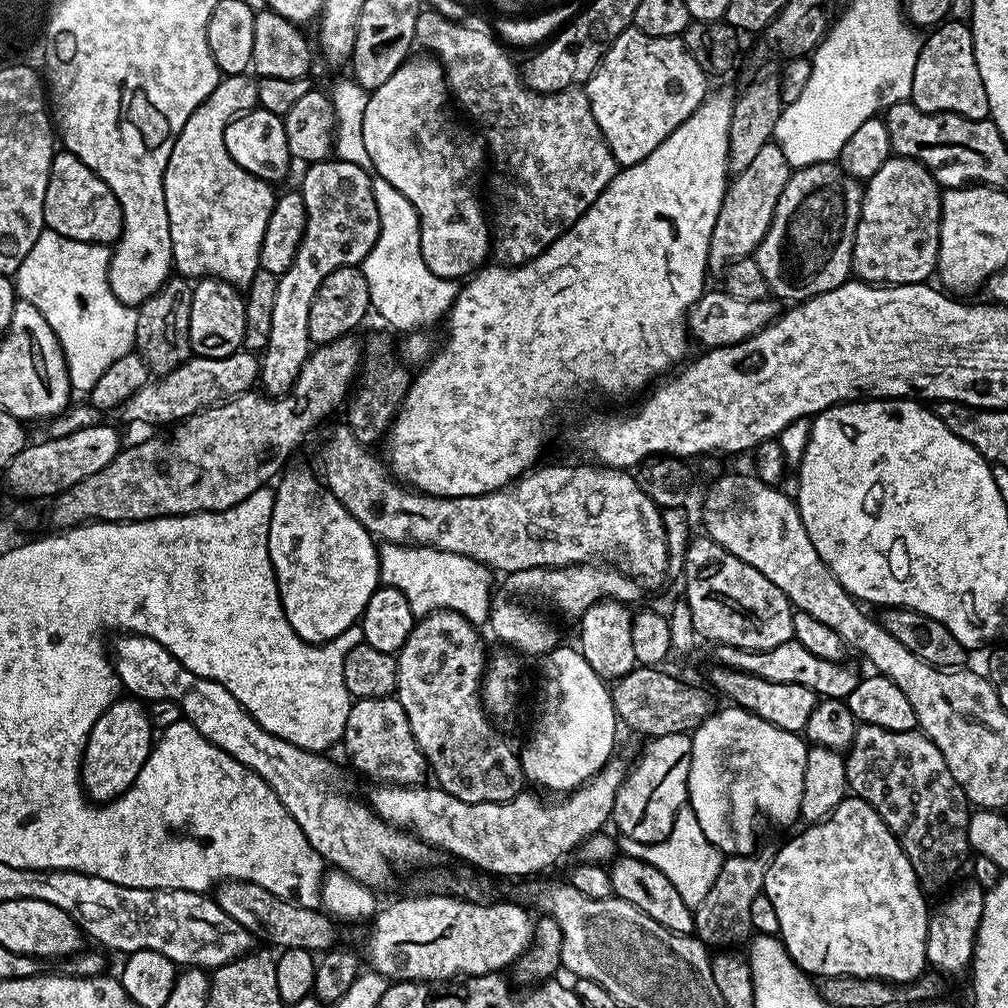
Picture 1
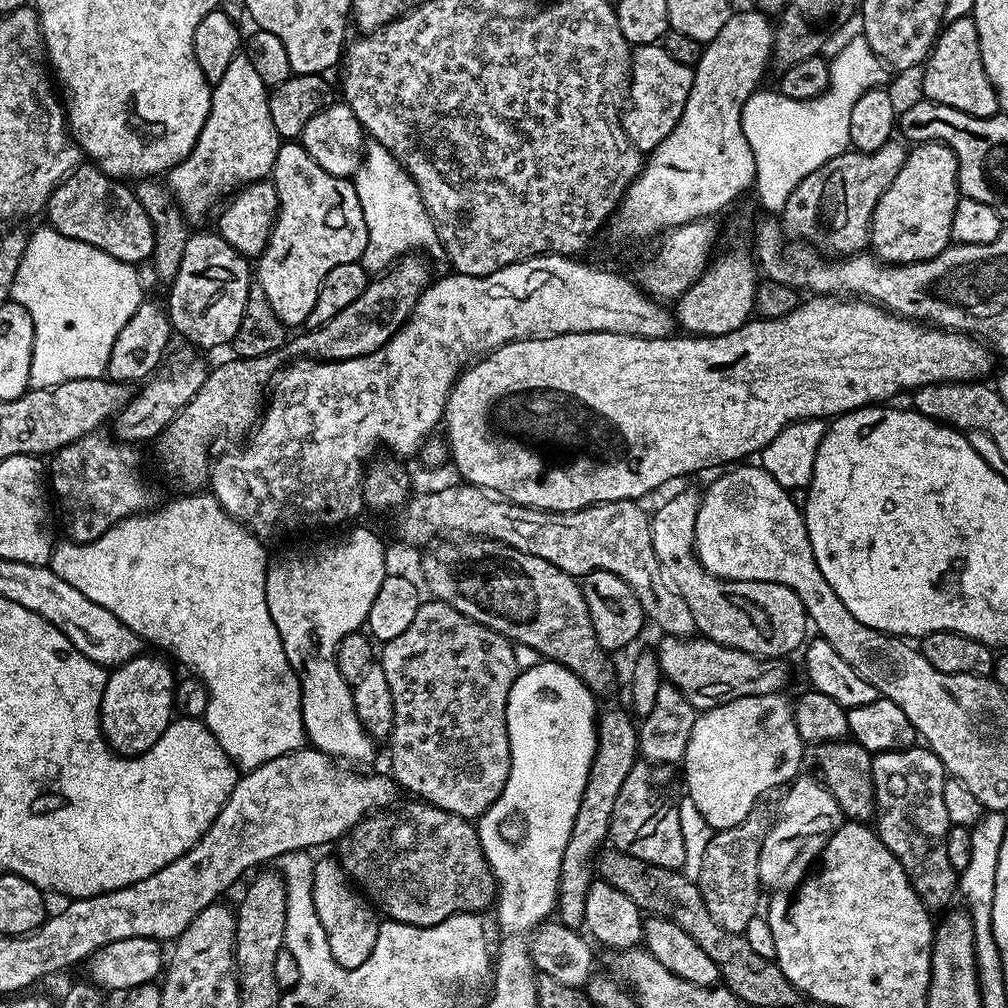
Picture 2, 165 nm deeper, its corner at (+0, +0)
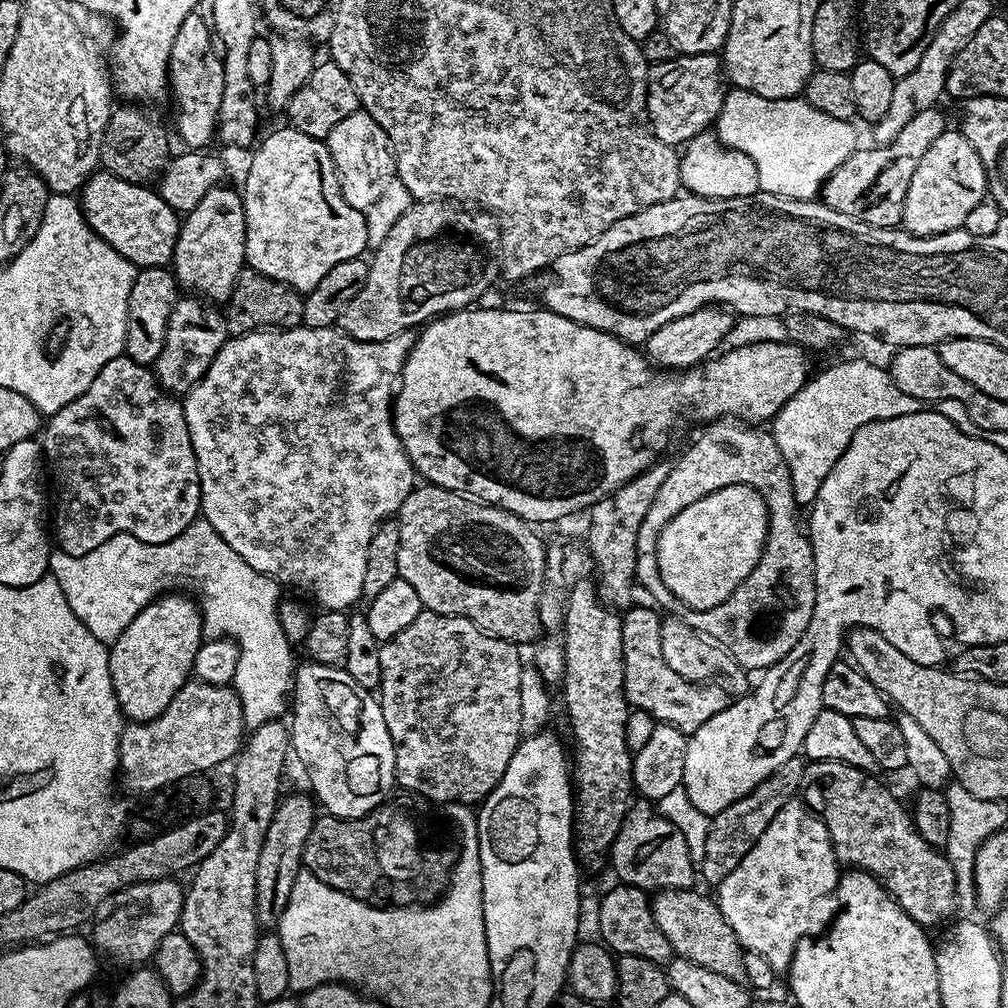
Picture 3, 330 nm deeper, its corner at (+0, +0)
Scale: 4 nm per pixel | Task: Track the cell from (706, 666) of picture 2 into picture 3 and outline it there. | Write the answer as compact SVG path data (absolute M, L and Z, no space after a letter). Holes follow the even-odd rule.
M633 606L623 613L622 654L624 655L624 697L633 709L650 714L653 720L669 724L685 734L691 734L730 702L730 695L720 682L691 684L683 680L662 658L660 620L652 620L653 609Z

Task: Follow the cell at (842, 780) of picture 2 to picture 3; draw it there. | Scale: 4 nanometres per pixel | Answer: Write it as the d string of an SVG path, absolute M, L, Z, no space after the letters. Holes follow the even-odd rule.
M813 760L804 769L802 799L826 826L832 839L832 848L836 851L836 859L841 865L848 864L844 866L875 876L900 903L902 910L914 918L914 922L925 926L943 925L952 916L951 912L958 908L954 870L947 855L941 849L928 845L922 834L916 832L916 824L909 809L904 809L896 801L895 794L879 778L879 775L863 772L861 768L841 760Z

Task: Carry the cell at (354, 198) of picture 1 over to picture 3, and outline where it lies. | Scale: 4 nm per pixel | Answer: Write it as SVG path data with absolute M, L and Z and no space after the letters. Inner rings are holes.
M283 127L255 145L256 153L244 176L244 259L247 267L253 268L258 274L266 274L266 278L274 278L298 293L307 294L318 286L318 282L322 282L322 278L326 278L326 274L330 274L334 266L338 266L338 262L365 255L368 248L366 216L361 209L350 206L350 202L342 198L338 174L334 170L327 143L310 138L310 134L302 134L302 130L297 128Z

